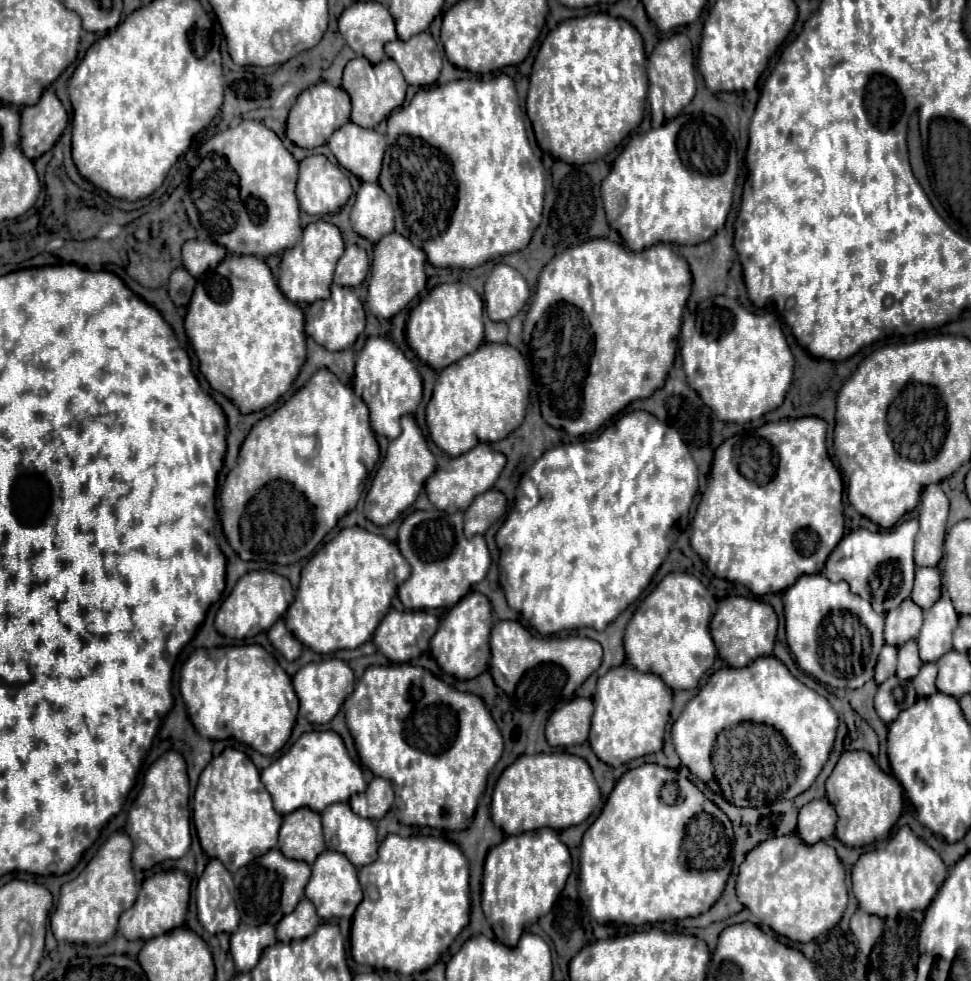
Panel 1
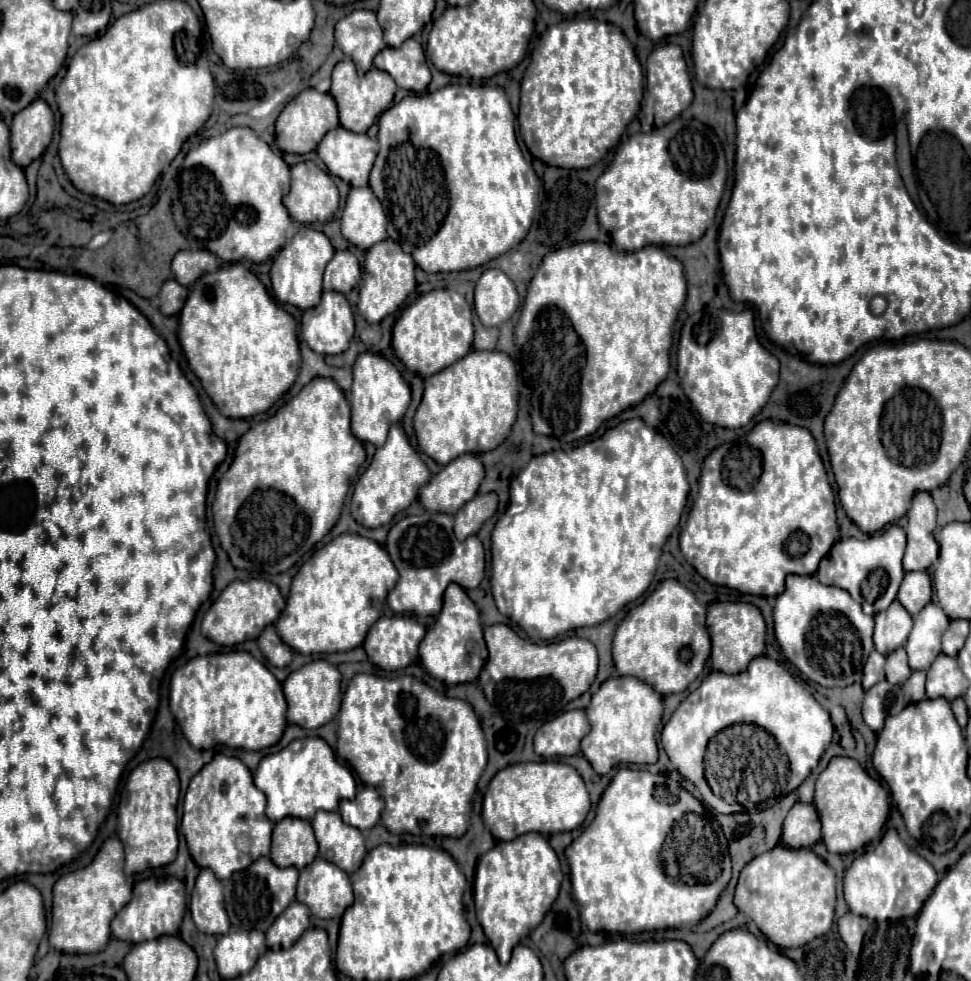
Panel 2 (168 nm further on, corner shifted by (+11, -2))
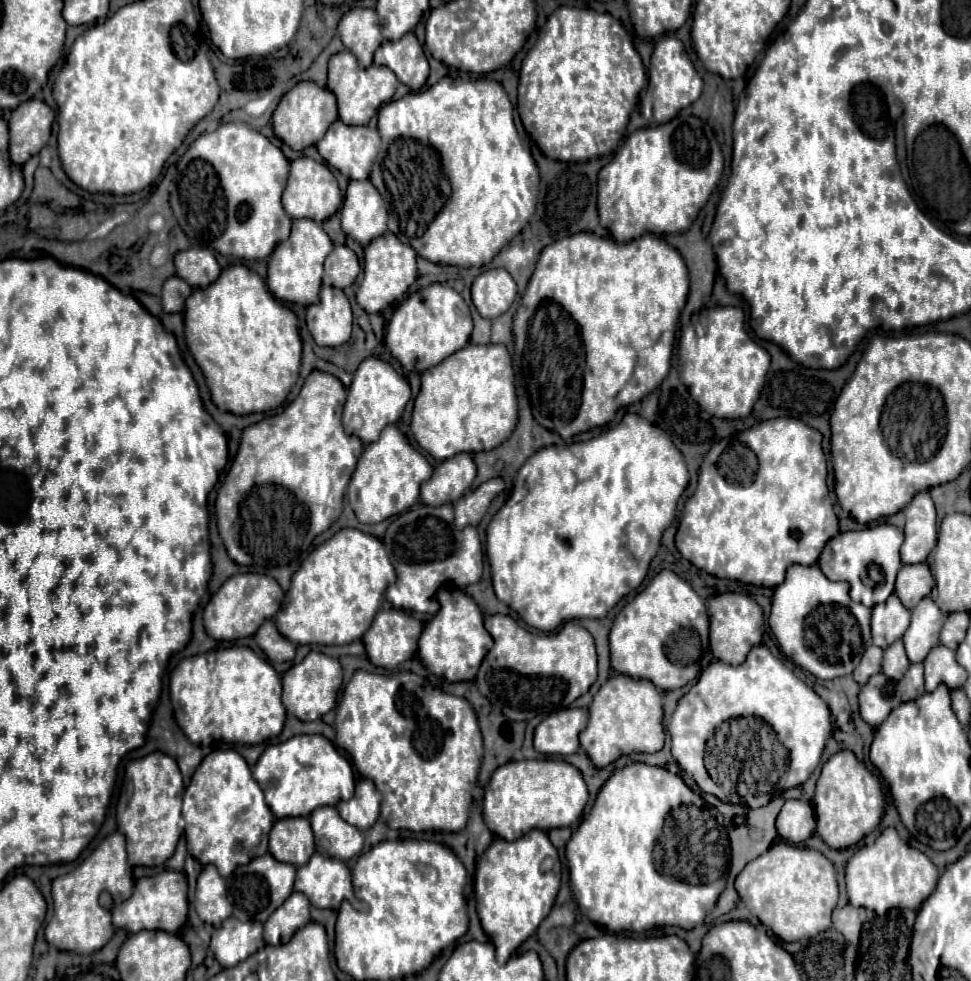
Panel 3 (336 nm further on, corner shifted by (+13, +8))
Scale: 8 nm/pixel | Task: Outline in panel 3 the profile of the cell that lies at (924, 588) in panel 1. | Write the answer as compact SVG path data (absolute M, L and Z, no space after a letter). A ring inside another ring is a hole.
M925 562L903 566L895 582L895 594L901 598L903 606L911 610L915 608L915 604L919 604L921 598L931 594L933 584L935 584L935 578Z

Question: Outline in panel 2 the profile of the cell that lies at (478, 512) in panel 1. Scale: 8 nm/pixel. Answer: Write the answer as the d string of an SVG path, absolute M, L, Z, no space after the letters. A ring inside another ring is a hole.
M477 494L473 500L469 500L457 514L455 514L455 534L457 540L465 540L467 536L473 536L479 532L481 524L491 518L497 510L497 494Z

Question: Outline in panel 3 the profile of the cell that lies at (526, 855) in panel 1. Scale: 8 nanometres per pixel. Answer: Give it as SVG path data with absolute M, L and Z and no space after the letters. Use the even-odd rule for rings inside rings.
M531 830L519 840L507 842L501 838L495 838L493 844L485 850L485 854L477 862L475 872L475 898L477 898L477 914L481 918L481 926L485 934L489 936L491 944L497 950L499 964L505 964L511 954L529 938L535 934L541 920L551 912L551 906L555 902L557 890L561 884L561 862L555 846L551 844L547 832L543 830Z

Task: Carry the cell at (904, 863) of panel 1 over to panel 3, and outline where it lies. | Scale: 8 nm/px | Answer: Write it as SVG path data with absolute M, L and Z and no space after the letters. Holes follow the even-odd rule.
M885 828L871 846L857 850L845 866L849 904L855 908L863 906L877 914L891 908L919 910L923 900L935 890L937 878L939 872L935 864L923 852L903 842L895 828Z

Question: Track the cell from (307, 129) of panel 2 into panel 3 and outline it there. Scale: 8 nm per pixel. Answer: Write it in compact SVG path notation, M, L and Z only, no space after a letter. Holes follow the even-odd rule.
M299 82L281 98L279 106L275 108L273 130L275 130L275 136L281 138L289 148L305 150L317 144L335 120L337 120L337 100L333 92L317 86L315 82Z

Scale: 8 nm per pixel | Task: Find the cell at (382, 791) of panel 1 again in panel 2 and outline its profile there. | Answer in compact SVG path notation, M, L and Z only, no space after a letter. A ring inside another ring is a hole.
M373 786L361 788L361 790L357 792L355 804L357 804L357 808L365 814L365 816L363 816L363 824L357 826L357 828L361 828L361 830L365 830L365 828L369 828L369 826L375 826L377 820L379 820L381 810L383 810L383 806L385 806L383 798L379 796L379 792L377 792Z

